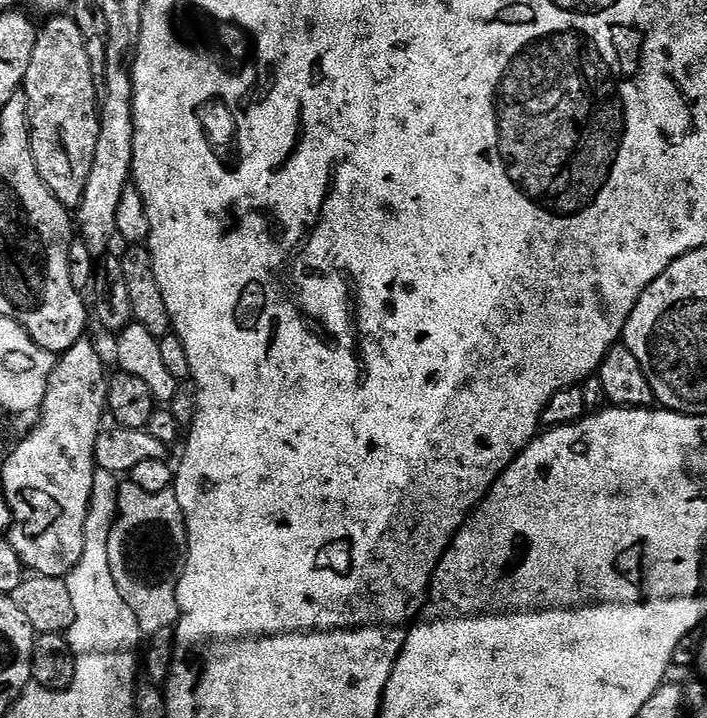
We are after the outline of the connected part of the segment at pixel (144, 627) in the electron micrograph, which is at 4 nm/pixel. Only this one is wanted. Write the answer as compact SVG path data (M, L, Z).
M131 482L121 483L116 521L110 530L108 545L110 546L110 571L114 573L118 594L122 594L126 606L134 610L134 618L138 618L141 633L151 638L154 634L158 634L158 630L175 629L180 617L178 582L184 563L188 561L188 527L184 521L182 506L178 506L175 491L150 494Z

